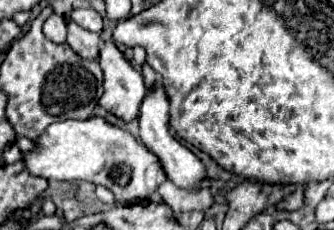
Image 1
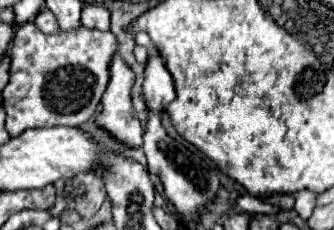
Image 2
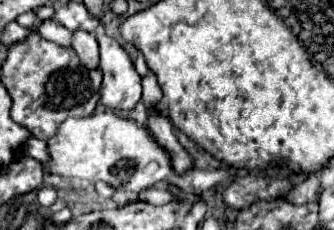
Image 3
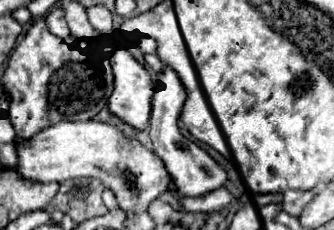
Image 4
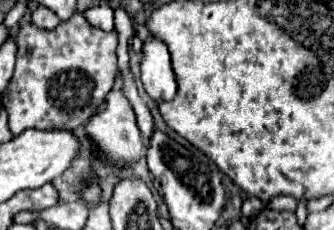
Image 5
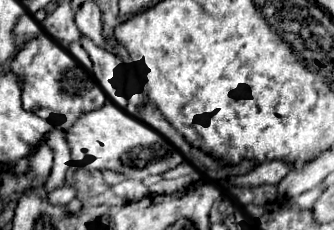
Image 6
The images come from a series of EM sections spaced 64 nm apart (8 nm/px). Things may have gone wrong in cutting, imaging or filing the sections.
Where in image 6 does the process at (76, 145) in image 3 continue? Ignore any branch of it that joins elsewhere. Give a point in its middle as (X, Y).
(132, 136)

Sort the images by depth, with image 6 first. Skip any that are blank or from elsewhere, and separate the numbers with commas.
6, 3, 1, 4, 2, 5

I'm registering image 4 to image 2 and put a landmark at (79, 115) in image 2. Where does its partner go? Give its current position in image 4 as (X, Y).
(88, 113)

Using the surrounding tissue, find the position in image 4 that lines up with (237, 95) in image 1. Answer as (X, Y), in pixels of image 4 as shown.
(225, 98)

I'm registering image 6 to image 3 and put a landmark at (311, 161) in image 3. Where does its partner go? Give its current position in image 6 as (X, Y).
(303, 169)

